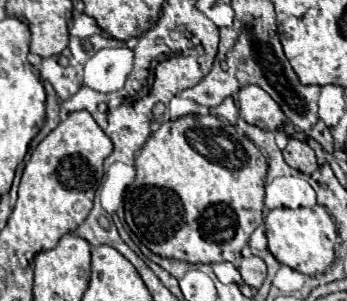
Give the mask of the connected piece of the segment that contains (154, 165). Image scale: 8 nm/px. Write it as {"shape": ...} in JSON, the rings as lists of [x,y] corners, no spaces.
{"shape":[[[186,114],[184,118],[164,122],[154,134],[150,134],[134,164],[136,180],[126,188],[124,196],[126,224],[148,250],[162,258],[176,258],[192,264],[234,264],[238,260],[250,234],[262,224],[264,210],[266,160],[246,134],[238,132],[234,124],[224,128],[212,114]]]}

